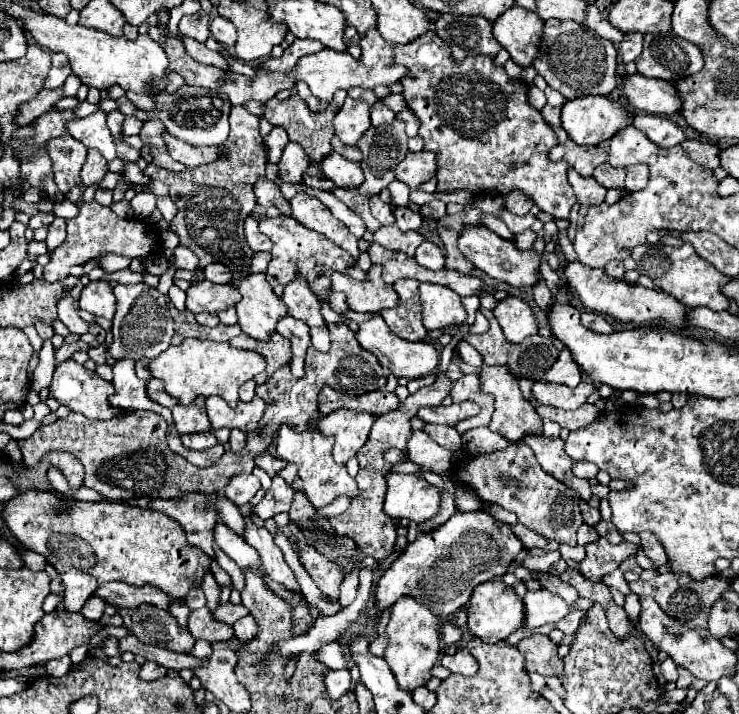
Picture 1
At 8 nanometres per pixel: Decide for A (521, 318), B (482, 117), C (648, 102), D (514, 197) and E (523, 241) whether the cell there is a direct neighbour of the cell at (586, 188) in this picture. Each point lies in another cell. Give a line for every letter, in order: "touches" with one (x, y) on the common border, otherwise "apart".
A: apart
B: touches (570, 184)
C: apart
D: apart
E: apart

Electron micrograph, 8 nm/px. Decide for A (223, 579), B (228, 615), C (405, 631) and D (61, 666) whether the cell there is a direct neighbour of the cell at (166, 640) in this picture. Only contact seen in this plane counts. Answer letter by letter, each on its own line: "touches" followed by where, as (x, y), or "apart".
A: apart
B: apart
C: apart
D: apart

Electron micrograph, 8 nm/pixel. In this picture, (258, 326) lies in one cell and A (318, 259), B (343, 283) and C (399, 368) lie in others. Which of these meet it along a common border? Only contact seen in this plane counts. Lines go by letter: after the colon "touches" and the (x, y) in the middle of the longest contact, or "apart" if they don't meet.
A: touches (267, 280)
B: apart
C: apart

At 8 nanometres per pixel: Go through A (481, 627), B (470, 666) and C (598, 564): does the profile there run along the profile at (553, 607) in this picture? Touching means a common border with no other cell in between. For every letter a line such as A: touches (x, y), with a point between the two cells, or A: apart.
A: touches (524, 611)
B: apart
C: apart

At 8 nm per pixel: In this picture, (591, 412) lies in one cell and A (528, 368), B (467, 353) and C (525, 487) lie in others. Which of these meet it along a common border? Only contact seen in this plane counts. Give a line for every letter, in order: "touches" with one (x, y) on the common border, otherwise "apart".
A: apart
B: apart
C: apart

